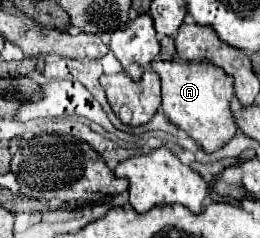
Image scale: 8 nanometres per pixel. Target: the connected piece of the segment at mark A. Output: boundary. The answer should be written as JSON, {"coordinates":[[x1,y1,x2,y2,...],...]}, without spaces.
{"coordinates":[[153,60,151,68,161,76,161,96,163,112,167,118,185,130,205,152,215,152,237,132,233,114,229,110,229,100,233,96,233,76,213,62,181,62,181,60]]}

